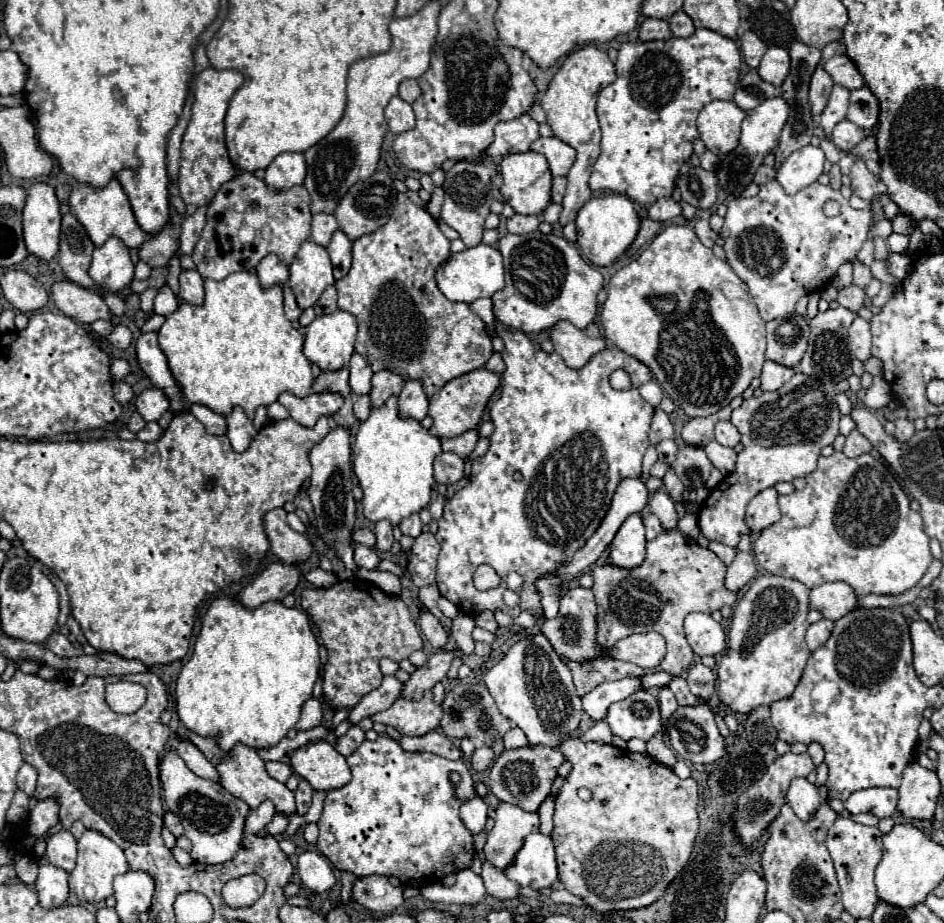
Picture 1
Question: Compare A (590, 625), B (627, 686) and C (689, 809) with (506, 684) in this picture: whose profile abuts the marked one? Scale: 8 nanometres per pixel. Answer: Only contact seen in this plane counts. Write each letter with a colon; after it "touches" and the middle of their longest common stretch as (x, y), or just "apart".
A: touches (551, 645)
B: touches (582, 707)
C: touches (564, 738)

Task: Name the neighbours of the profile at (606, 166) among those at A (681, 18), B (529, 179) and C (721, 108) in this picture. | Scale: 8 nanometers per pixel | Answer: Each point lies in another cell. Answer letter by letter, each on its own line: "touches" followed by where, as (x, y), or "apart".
A: touches (685, 36)
B: apart
C: touches (702, 108)

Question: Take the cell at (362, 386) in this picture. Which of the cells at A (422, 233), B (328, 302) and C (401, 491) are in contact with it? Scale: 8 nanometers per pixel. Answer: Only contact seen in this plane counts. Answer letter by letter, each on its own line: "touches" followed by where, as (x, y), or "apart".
A: touches (366, 358)
B: apart
C: apart

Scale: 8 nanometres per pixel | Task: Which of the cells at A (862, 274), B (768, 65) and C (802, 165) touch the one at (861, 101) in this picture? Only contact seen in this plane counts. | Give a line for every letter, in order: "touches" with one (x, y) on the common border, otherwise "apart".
A: apart
B: apart
C: apart

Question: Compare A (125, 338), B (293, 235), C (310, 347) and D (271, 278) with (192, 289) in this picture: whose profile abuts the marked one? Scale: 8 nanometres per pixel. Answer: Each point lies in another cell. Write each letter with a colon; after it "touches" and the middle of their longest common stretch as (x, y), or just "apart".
A: apart
B: touches (199, 274)
C: apart
D: apart

